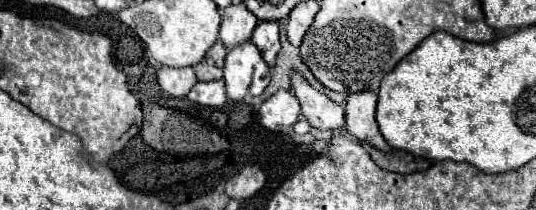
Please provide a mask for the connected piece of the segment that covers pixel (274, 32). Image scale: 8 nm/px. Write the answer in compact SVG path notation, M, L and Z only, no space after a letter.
M258 23L256 31L252 33L252 43L260 49L264 61L274 67L276 63L276 53L280 49L280 39L278 39L278 23Z

